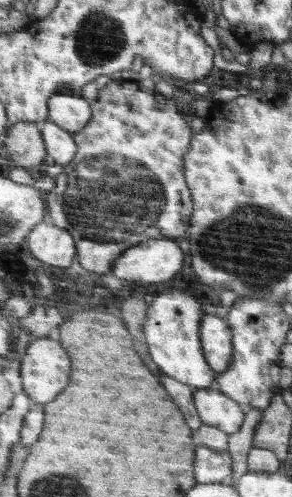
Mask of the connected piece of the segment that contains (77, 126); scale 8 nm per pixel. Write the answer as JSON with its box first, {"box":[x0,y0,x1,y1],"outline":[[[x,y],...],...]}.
{"box":[49,92,91,133],"outline":[[[58,92],[49,101],[49,120],[71,133],[80,132],[91,122],[90,104],[72,92]]]}

